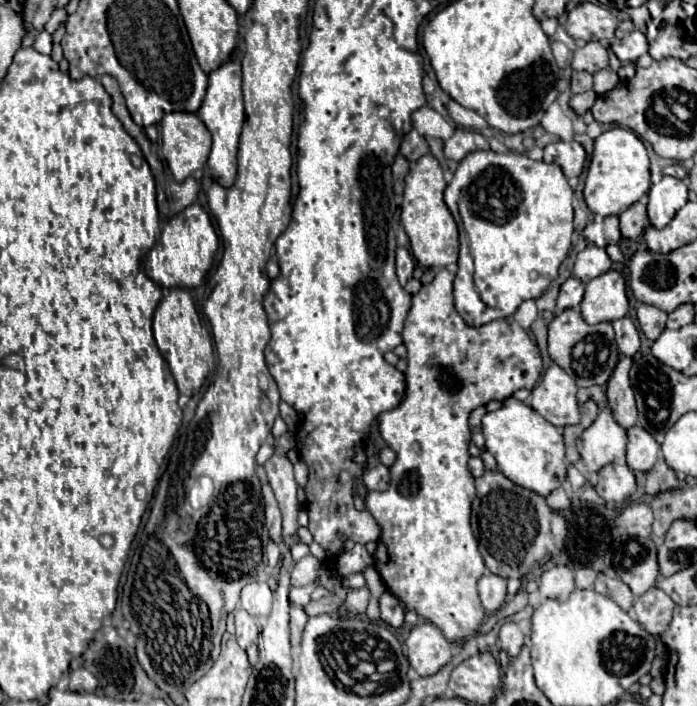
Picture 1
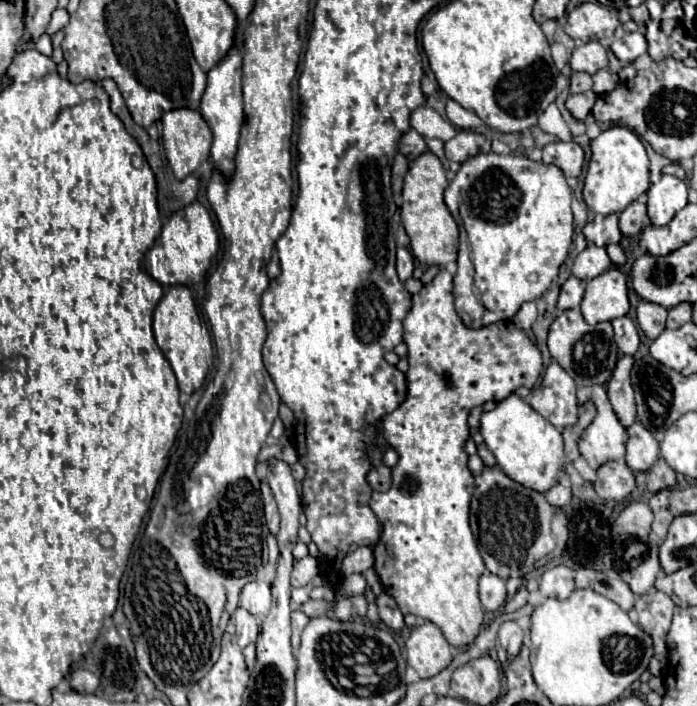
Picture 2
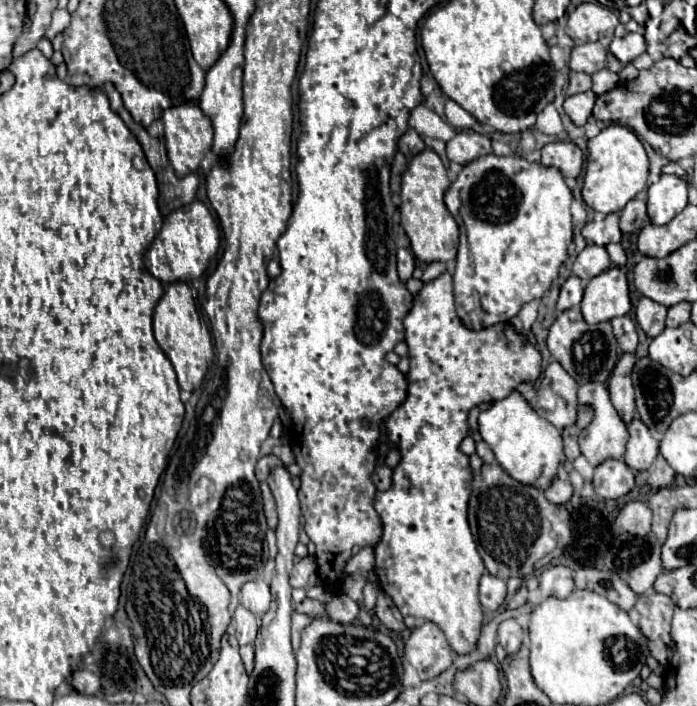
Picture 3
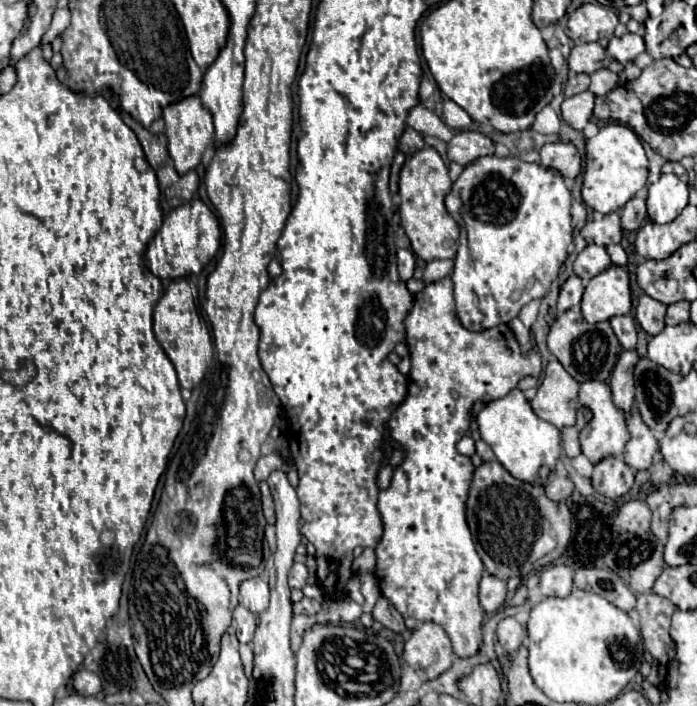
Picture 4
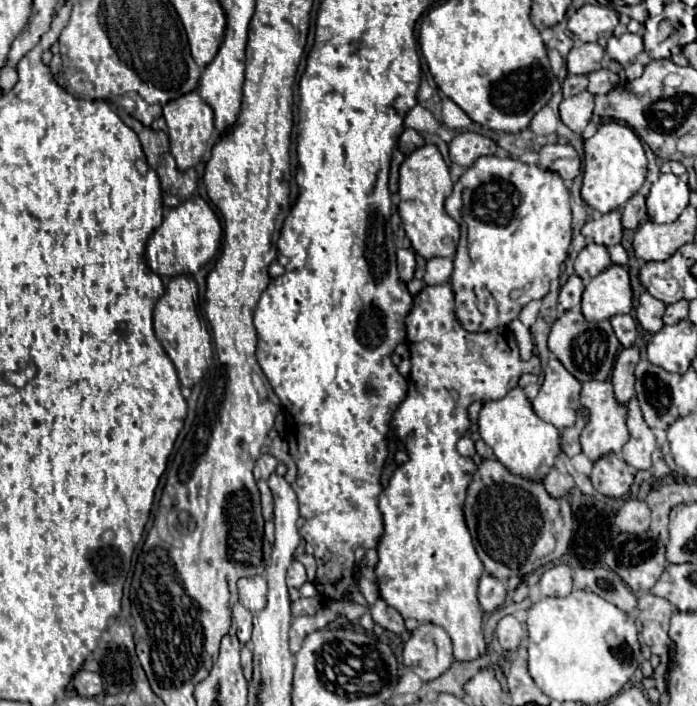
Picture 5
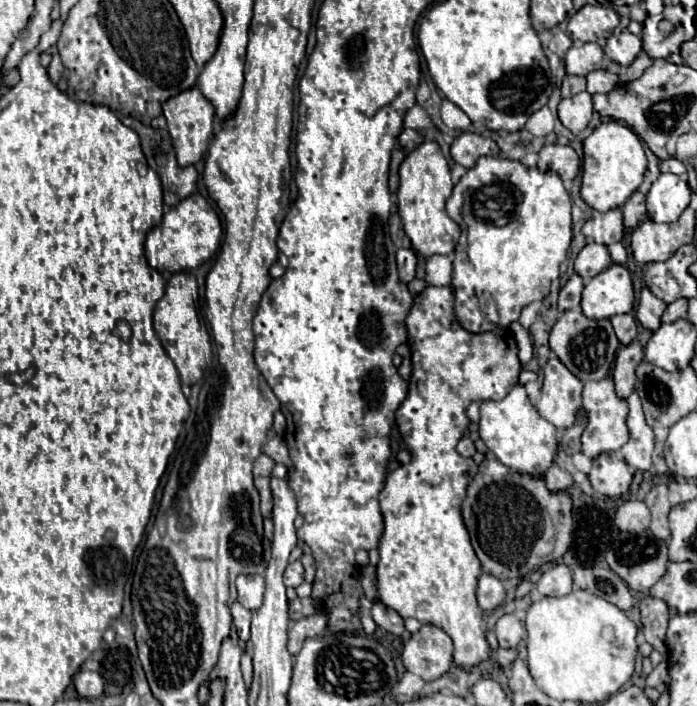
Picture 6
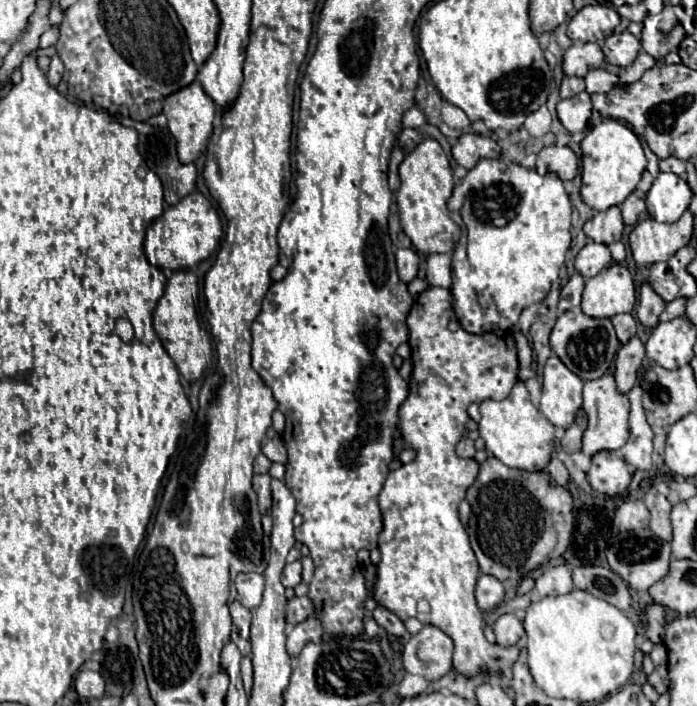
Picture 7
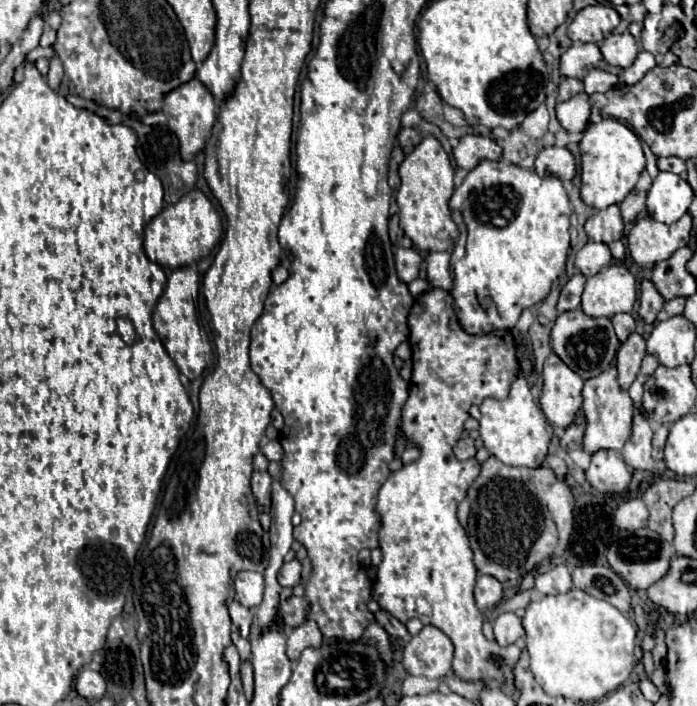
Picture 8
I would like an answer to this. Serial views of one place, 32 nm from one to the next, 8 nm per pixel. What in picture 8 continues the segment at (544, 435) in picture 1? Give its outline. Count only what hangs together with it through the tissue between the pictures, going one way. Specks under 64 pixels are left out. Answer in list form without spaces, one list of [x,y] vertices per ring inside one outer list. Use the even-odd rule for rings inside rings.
[[[522,366],[516,368],[516,378],[510,386],[510,394],[504,400],[486,398],[480,404],[480,438],[490,454],[494,454],[498,460],[502,460],[508,466],[528,466],[536,468],[544,462],[548,452],[548,442],[552,438],[552,426],[542,416],[540,408],[536,406],[526,374],[522,372]]]

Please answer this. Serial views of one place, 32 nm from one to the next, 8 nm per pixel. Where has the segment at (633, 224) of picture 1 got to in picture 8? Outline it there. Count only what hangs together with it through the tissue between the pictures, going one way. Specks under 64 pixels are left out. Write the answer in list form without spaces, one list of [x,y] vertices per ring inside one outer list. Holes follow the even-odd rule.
[[[632,190],[618,206],[620,206],[624,222],[634,222],[646,208],[646,192],[644,190]]]

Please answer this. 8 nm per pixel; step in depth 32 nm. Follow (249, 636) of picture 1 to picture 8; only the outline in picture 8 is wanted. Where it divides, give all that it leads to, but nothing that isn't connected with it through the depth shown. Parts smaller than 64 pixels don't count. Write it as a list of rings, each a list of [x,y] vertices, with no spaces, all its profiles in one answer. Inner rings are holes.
[[[232,600],[232,604],[228,606],[228,610],[230,610],[232,624],[238,628],[240,636],[242,636],[242,638],[248,638],[250,624],[252,624],[252,612],[250,612],[248,608],[244,608],[238,600]]]

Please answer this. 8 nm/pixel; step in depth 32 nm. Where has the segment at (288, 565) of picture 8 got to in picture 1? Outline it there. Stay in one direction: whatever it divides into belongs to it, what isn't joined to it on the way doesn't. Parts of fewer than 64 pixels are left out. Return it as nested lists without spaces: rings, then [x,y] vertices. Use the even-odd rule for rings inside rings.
[[[312,554],[298,560],[294,564],[294,570],[292,570],[292,586],[308,586],[308,584],[312,584],[320,574],[320,566],[322,566],[320,560],[314,558]]]

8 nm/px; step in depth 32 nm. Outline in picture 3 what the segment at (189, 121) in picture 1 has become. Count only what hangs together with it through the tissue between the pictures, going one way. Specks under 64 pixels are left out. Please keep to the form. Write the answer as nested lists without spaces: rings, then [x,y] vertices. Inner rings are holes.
[[[190,100],[190,102],[184,102],[180,106],[172,106],[172,108],[164,110],[162,122],[164,122],[168,158],[172,162],[172,168],[176,170],[176,174],[182,178],[200,166],[206,150],[212,146],[212,136],[214,136],[212,120],[208,118],[208,114],[204,114],[198,100]]]

